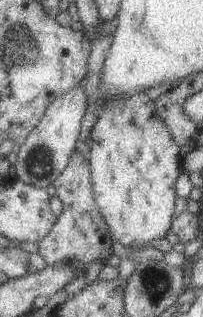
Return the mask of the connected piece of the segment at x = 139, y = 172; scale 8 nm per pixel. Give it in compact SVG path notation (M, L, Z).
M145 92L122 95L114 101L108 101L108 105L103 106L103 113L96 121L89 140L91 183L96 205L110 237L128 250L155 245L171 231L178 197L175 184L182 171L180 155L183 149L172 139L163 120L154 113L154 101Z

